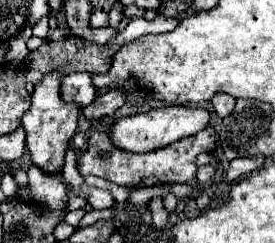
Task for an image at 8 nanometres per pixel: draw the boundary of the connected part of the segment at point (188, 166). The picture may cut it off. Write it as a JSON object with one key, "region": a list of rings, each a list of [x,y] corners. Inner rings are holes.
{"region":[[[101,123],[93,125],[93,133],[89,139],[89,149],[81,155],[79,159],[79,173],[83,177],[87,175],[97,175],[103,177],[115,185],[123,185],[123,187],[151,187],[151,185],[163,185],[163,183],[191,183],[195,179],[197,173],[197,165],[195,165],[195,157],[199,153],[209,153],[215,149],[215,131],[213,129],[205,129],[201,133],[187,137],[187,139],[179,139],[179,141],[157,149],[157,151],[149,151],[149,153],[125,153],[115,149],[109,143],[109,137],[105,135],[107,131],[103,131]],[[101,151],[107,151],[107,159],[101,157]]]}

